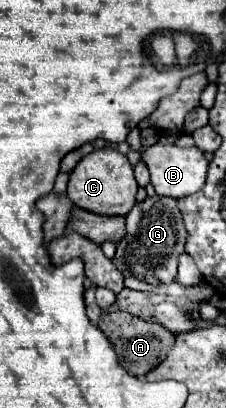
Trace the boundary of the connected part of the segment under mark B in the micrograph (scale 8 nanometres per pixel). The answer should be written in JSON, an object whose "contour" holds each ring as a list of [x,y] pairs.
{"contour":[[[154,144],[150,148],[146,148],[140,158],[144,160],[150,178],[152,178],[152,186],[156,190],[158,196],[172,196],[172,198],[182,198],[188,194],[198,192],[204,182],[206,182],[206,172],[208,172],[208,160],[206,156],[194,146],[194,148],[180,148],[176,144]]]}

